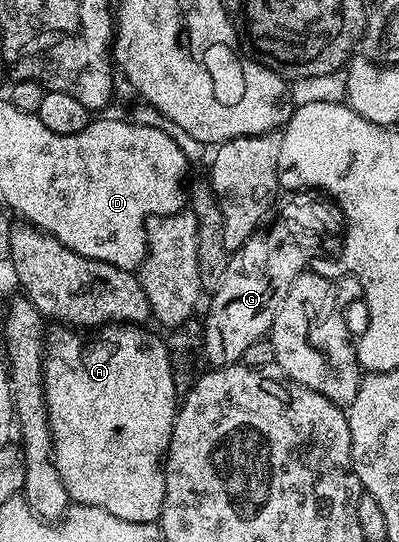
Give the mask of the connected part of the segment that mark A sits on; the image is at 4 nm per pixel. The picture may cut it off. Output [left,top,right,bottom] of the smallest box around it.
[43,323,177,523]

